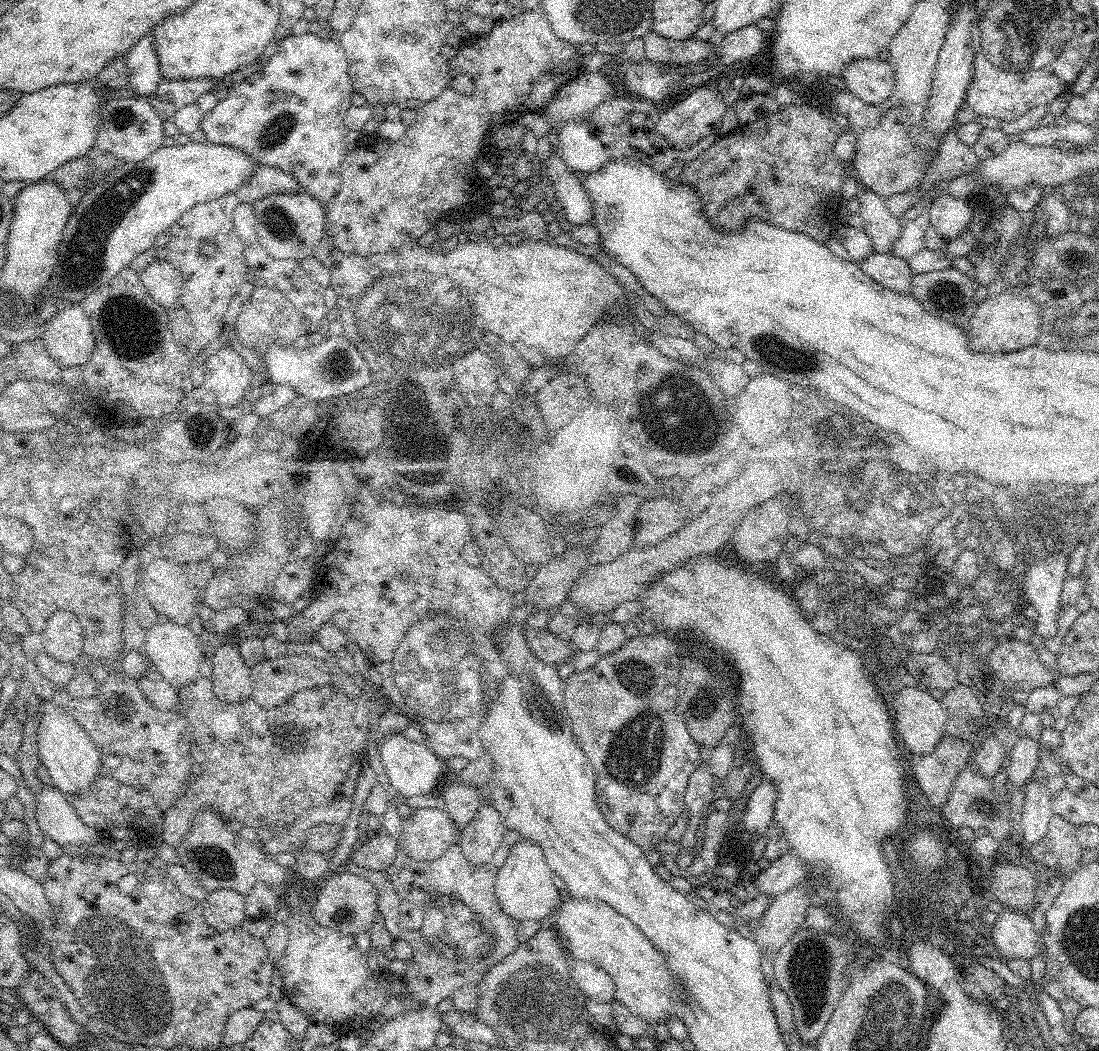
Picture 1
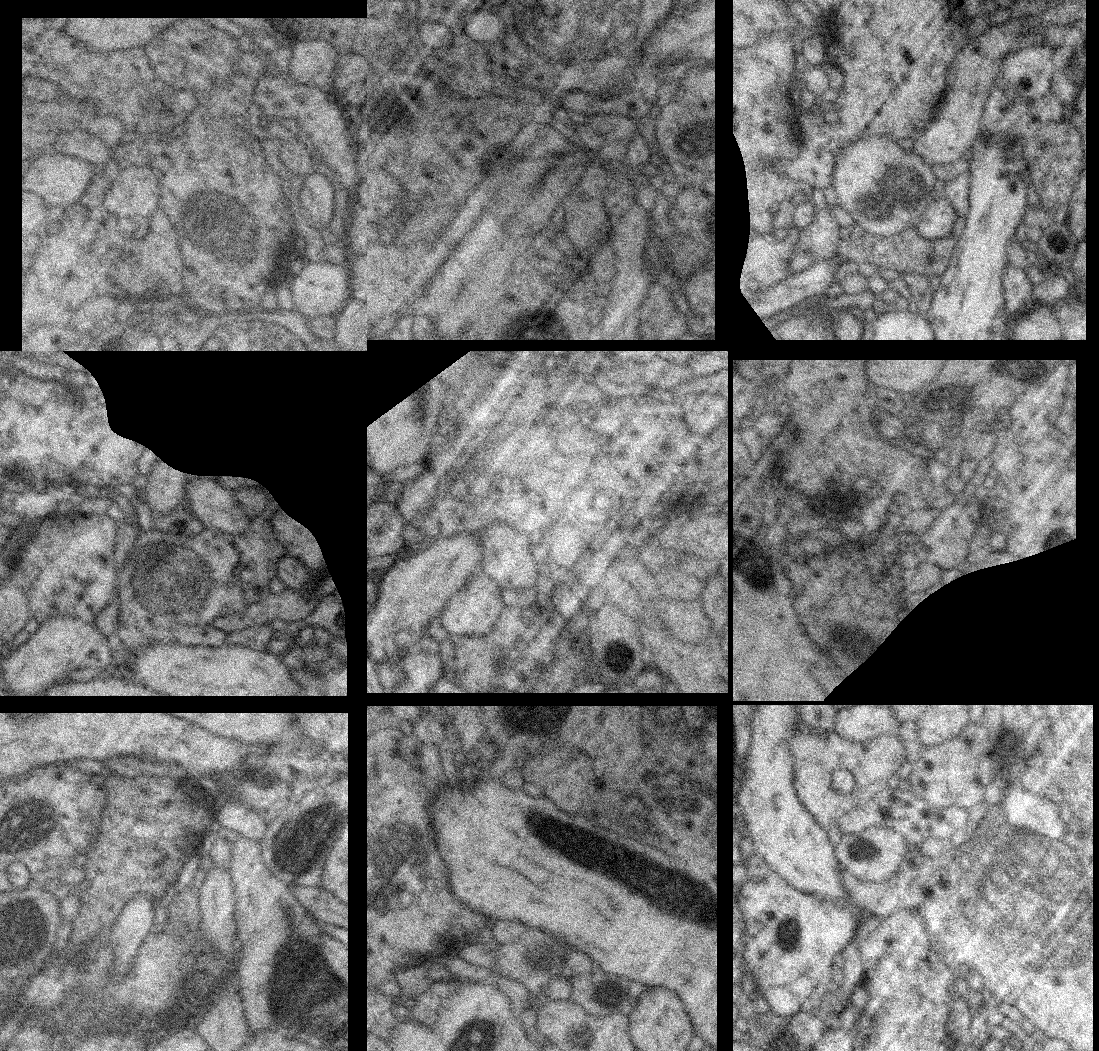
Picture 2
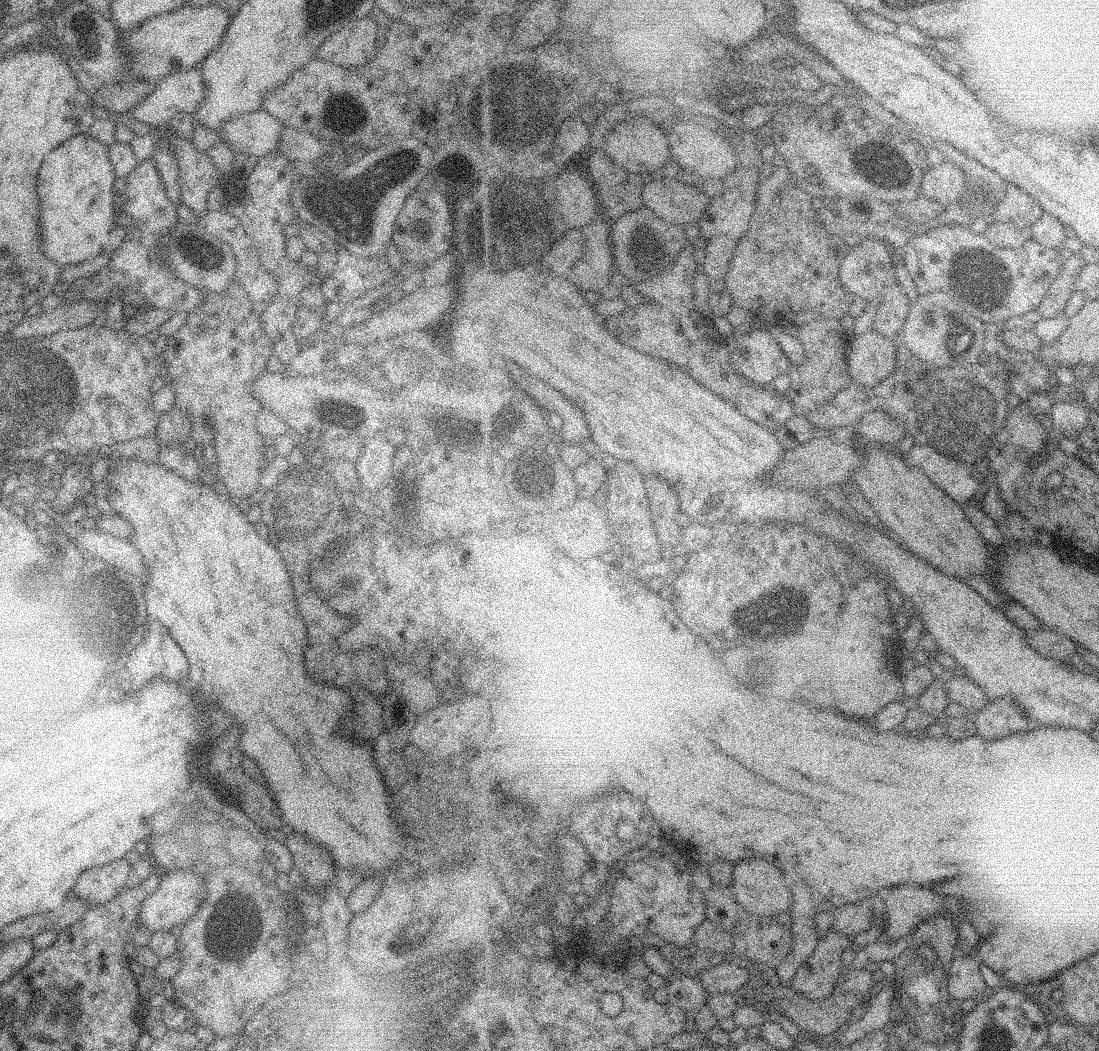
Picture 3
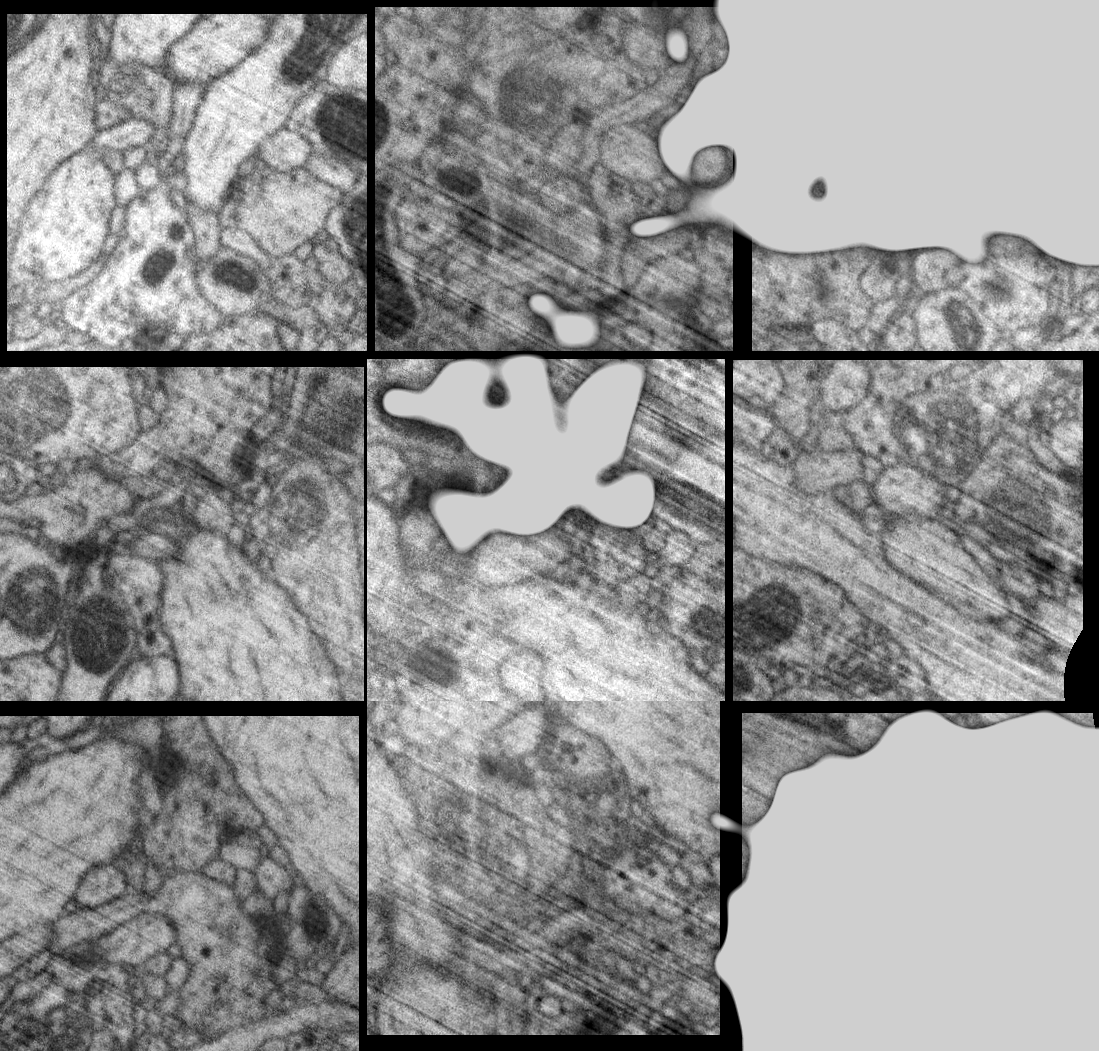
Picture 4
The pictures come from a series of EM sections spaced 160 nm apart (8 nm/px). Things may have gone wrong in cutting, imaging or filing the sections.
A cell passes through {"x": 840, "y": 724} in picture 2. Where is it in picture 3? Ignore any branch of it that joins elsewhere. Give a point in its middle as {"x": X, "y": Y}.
{"x": 256, "y": 134}

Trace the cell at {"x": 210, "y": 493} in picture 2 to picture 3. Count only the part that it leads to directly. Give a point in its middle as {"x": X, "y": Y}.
{"x": 1072, "y": 418}

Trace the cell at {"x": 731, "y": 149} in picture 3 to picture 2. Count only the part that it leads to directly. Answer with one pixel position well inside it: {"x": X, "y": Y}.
{"x": 63, "y": 179}

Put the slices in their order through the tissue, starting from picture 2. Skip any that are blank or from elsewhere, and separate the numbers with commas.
2, 1, 4, 3

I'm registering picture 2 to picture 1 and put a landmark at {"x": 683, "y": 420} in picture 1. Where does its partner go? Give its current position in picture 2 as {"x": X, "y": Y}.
{"x": 529, "y": 335}

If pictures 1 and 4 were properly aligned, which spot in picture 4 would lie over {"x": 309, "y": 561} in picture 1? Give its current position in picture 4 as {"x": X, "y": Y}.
{"x": 588, "y": 292}

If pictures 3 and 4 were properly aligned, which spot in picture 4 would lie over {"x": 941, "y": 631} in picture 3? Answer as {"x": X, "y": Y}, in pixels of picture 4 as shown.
{"x": 924, "y": 641}

